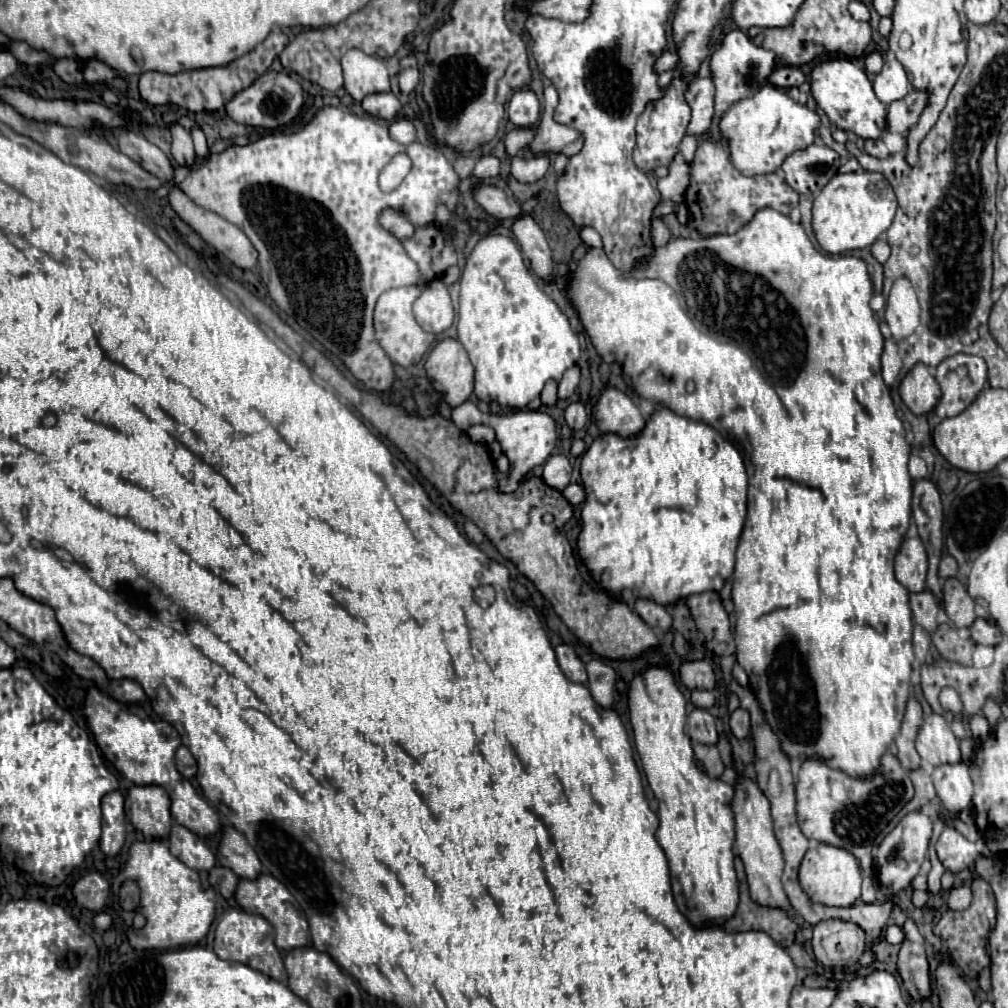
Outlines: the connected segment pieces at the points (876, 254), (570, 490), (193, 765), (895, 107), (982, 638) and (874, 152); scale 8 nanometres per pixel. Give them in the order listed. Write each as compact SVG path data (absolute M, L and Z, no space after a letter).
M877 240L877 242L871 246L871 254L873 254L873 258L875 258L877 262L885 264L885 262L887 262L887 258L889 258L889 254L891 254L889 244L887 244L887 242L883 242L883 240Z
M569 484L565 490L563 490L563 496L567 498L567 502L571 502L573 506L575 504L581 504L585 500L585 492L579 484Z
M181 746L177 750L177 756L175 758L177 758L177 770L179 770L179 774L183 778L193 778L195 772L197 772L197 762L195 762L193 754L185 746Z
M917 90L909 92L899 102L891 102L887 106L887 132L905 134L911 126L917 124L927 102L929 102L929 96Z
M977 618L971 624L971 638L977 644L987 644L987 646L995 646L1001 642L1001 630L995 624L989 624L983 618Z
M877 138L877 140L865 140L865 152L871 154L871 156L875 156L875 158L887 158L889 156L889 150L883 144L881 138Z

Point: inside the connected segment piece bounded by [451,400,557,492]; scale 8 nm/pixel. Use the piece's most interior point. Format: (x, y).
(528, 437)

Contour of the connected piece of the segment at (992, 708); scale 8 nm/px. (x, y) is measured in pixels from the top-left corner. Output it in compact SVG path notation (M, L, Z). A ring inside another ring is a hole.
M989 698L989 700L985 702L985 706L983 706L983 714L985 714L985 718L989 720L989 724L995 726L997 720L1001 718L1001 708L999 708L999 704L997 704L993 698Z

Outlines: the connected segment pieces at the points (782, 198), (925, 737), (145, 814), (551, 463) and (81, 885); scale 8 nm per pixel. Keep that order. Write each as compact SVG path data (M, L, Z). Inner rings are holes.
M701 140L691 164L691 184L685 192L685 204L691 210L691 226L703 234L735 234L745 226L757 210L773 208L781 214L789 214L799 202L799 194L791 190L783 176L761 174L761 176L743 176L729 160L727 144L717 146L711 140Z
M931 714L923 720L917 736L917 752L933 766L961 762L959 742L941 714Z
M131 786L125 798L125 810L129 822L145 834L145 838L159 838L167 840L169 830L171 830L171 802L167 792L161 786Z
M553 454L543 468L543 482L555 490L563 490L571 480L571 464L563 454Z
M90 872L75 882L72 892L79 906L98 913L106 906L110 886L101 873Z

